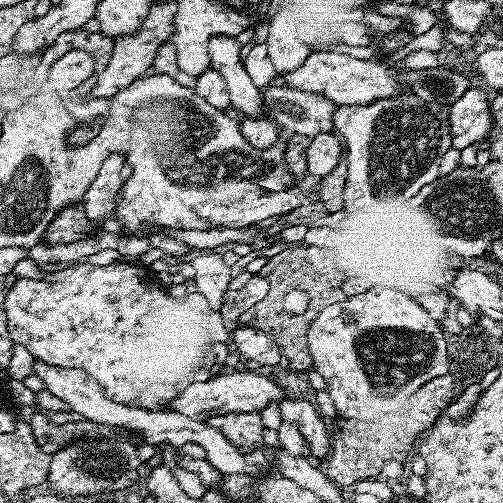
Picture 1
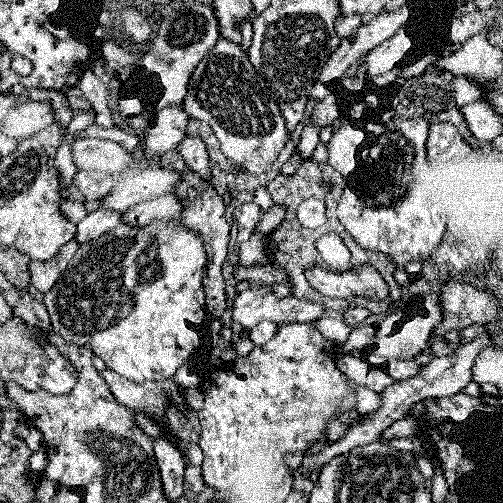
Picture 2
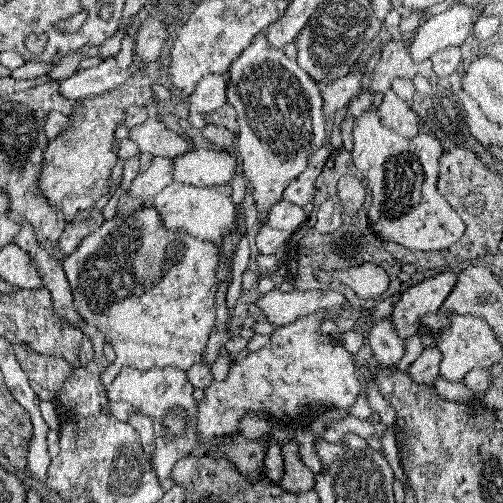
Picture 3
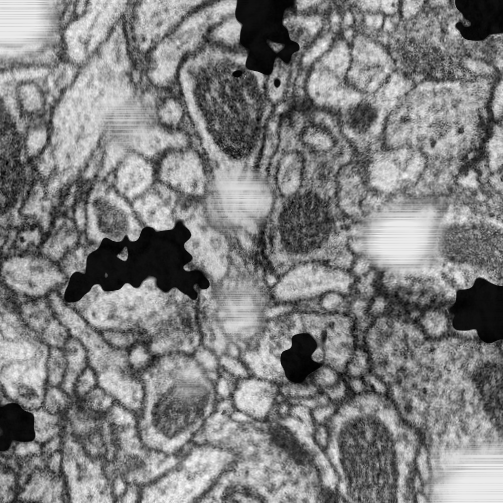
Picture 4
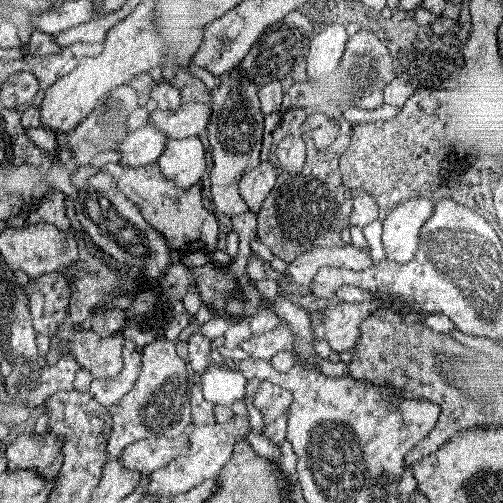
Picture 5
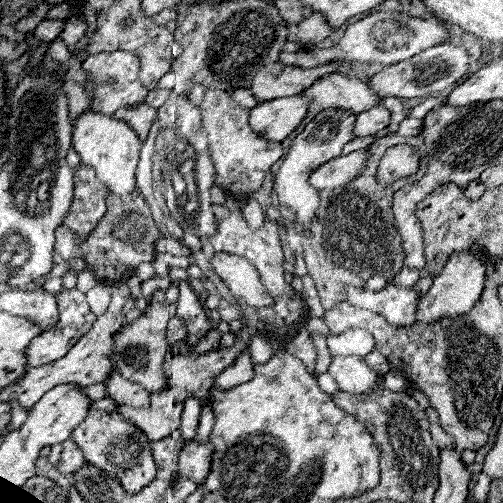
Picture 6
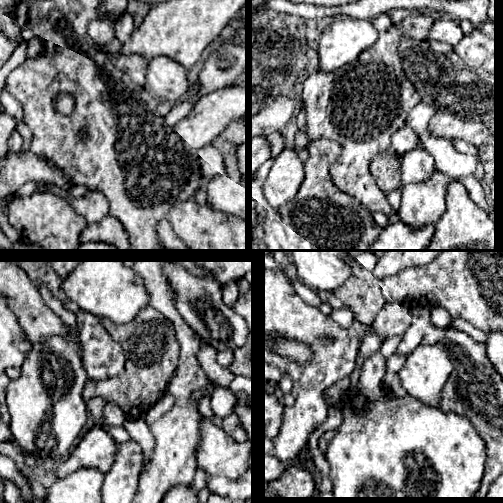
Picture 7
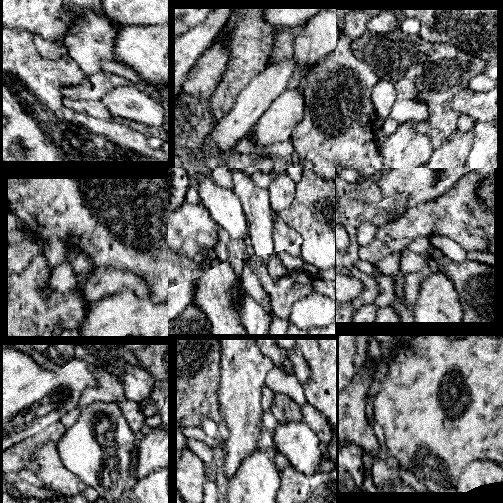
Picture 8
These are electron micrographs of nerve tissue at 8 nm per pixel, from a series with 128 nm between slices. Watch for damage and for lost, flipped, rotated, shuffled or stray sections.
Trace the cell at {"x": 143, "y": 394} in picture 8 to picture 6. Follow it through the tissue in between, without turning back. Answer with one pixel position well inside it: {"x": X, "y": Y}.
{"x": 89, "y": 205}

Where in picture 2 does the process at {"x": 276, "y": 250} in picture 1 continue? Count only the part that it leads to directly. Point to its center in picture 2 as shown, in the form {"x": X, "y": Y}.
{"x": 262, "y": 197}

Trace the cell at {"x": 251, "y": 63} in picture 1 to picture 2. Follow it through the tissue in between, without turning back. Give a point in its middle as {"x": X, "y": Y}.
{"x": 97, "y": 185}

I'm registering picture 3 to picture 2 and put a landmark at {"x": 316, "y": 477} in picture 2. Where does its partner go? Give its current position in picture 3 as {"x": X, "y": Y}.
{"x": 329, "y": 482}

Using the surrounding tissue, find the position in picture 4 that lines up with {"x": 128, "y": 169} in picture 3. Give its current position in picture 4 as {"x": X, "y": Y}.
{"x": 98, "y": 175}

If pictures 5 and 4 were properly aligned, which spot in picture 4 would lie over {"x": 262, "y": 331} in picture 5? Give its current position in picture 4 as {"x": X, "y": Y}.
{"x": 275, "y": 343}

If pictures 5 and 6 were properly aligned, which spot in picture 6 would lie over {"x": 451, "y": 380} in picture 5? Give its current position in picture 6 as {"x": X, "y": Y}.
{"x": 402, "y": 463}

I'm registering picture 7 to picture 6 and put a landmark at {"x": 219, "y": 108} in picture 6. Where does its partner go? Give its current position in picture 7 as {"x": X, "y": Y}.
{"x": 172, "y": 213}

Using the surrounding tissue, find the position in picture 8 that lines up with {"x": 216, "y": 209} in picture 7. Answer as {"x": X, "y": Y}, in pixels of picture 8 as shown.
{"x": 193, "y": 208}

